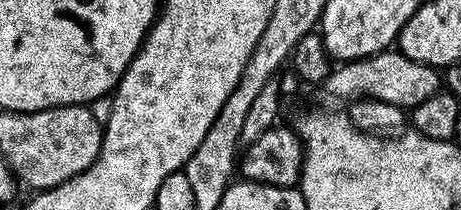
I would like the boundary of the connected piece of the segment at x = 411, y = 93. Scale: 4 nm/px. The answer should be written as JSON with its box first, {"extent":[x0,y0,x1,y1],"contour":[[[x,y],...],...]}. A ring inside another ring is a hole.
{"extent":[323,51,443,111],"contour":[[[386,51],[362,57],[359,61],[338,64],[325,80],[323,89],[344,103],[368,99],[398,105],[400,109],[411,111],[423,103],[423,99],[431,99],[431,95],[442,92],[443,77],[434,66],[407,59],[407,55],[399,51]]]}

